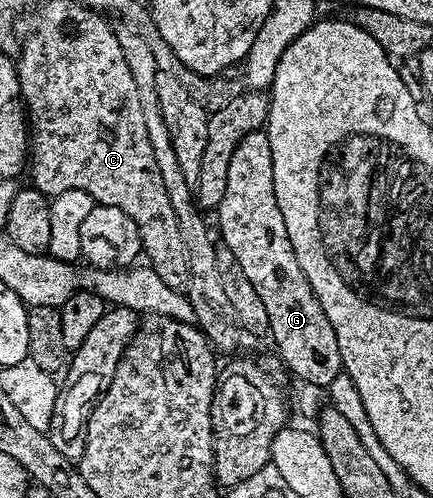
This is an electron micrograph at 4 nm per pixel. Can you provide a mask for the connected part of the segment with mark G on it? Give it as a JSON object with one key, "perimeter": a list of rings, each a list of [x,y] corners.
{"perimeter":[[[265,131],[245,136],[228,162],[228,178],[224,198],[216,209],[218,228],[222,231],[221,243],[234,256],[245,277],[260,294],[270,323],[269,335],[274,336],[277,355],[289,373],[307,382],[328,389],[337,375],[344,372],[336,330],[328,322],[328,314],[320,306],[288,238],[284,214],[276,202],[272,182],[272,146],[268,146]]]}

